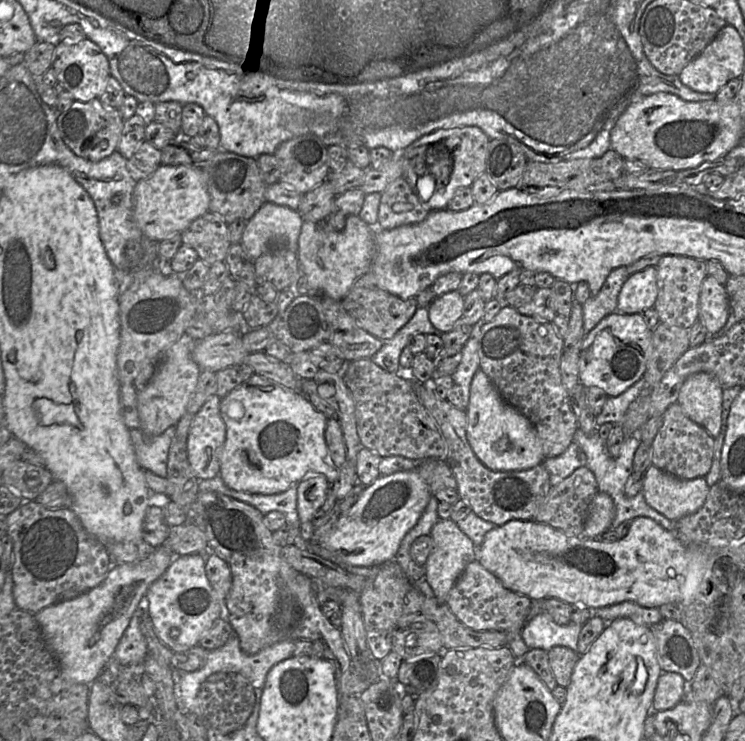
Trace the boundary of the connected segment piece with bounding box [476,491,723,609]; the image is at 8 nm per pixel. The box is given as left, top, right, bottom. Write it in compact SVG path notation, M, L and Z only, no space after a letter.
M598 491L590 504L583 536L567 535L549 524L536 520L510 520L486 533L483 543L477 548L476 560L493 573L506 588L533 601L556 598L568 604L579 604L590 609L625 601L653 608L659 608L666 603L690 604L710 589L714 578L722 578L723 565L715 555L708 555L700 548L691 548L674 532L666 530L648 517L632 519L627 535L620 540L604 542L598 539L610 529L614 516L613 499L609 494Z

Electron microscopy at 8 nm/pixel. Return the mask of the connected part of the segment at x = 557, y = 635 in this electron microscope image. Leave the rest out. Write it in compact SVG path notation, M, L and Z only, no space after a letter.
M544 611L528 619L521 637L528 648L550 650L554 646L564 646L577 651L577 641L582 625L570 622L558 625Z

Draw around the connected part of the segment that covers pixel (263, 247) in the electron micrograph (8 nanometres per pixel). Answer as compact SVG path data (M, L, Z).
M265 202L247 221L240 244L251 261L272 247L297 252L303 221L298 211Z

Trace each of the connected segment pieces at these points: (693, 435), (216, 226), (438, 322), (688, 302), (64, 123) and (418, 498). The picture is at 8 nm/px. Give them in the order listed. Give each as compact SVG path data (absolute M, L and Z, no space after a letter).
M674 403L663 413L662 425L652 441L652 465L682 479L705 477L712 466L714 449L715 438Z
M209 211L195 219L181 237L183 245L193 248L209 266L224 262L231 245L228 224Z
M456 291L445 293L429 304L428 317L440 334L450 331L463 316L464 297Z
M663 255L657 269L658 294L654 304L660 322L690 329L699 319L700 293L707 273L707 262L680 255Z
M97 98L88 102L75 101L57 116L57 127L65 145L75 155L92 162L100 161L117 151L123 125L119 110L103 107Z
M417 469L379 476L366 486L357 502L341 515L313 552L335 564L377 566L392 561L408 531L420 519L433 493Z

